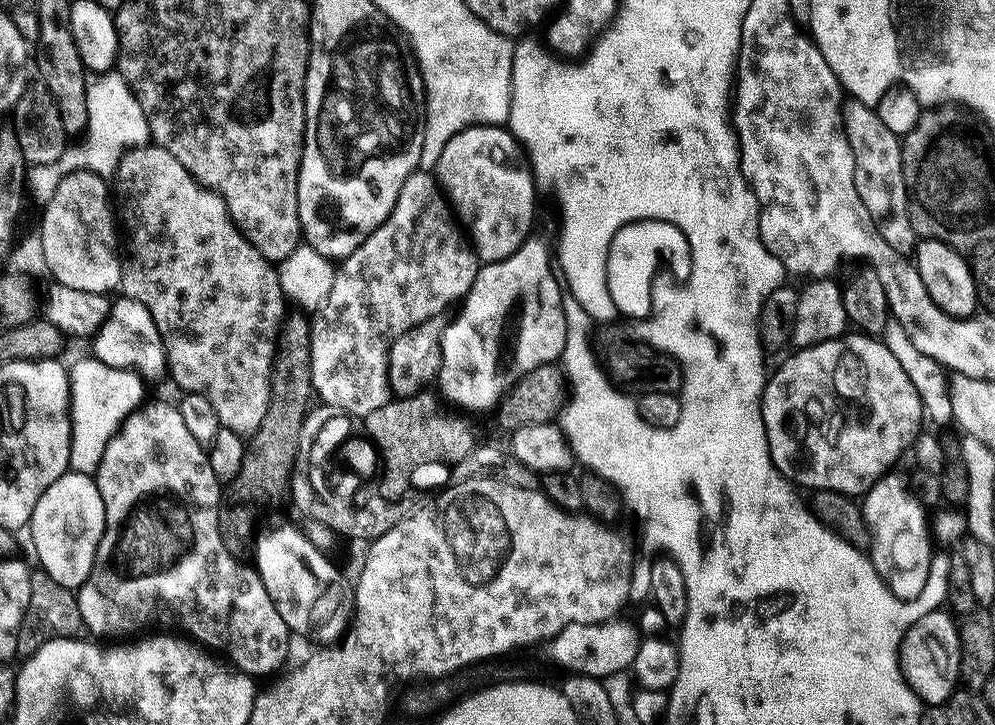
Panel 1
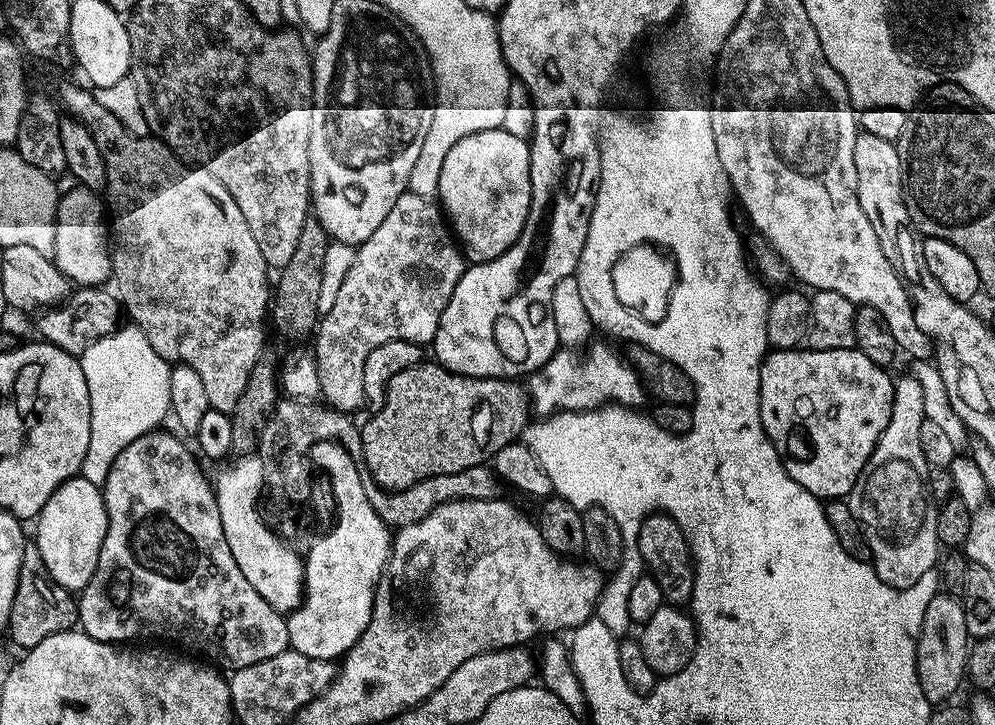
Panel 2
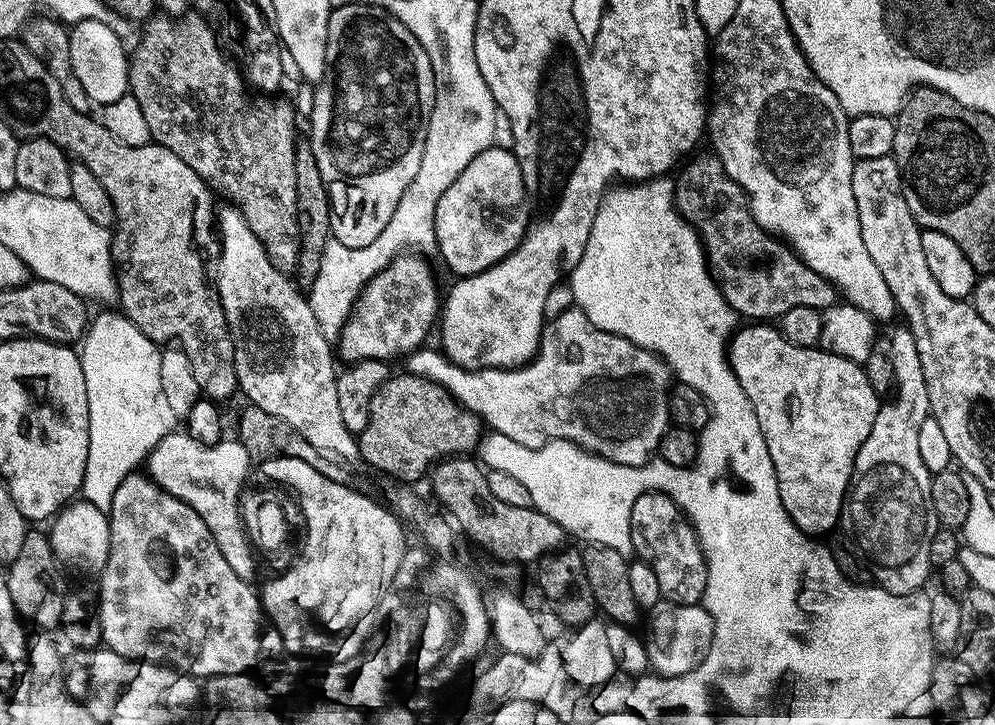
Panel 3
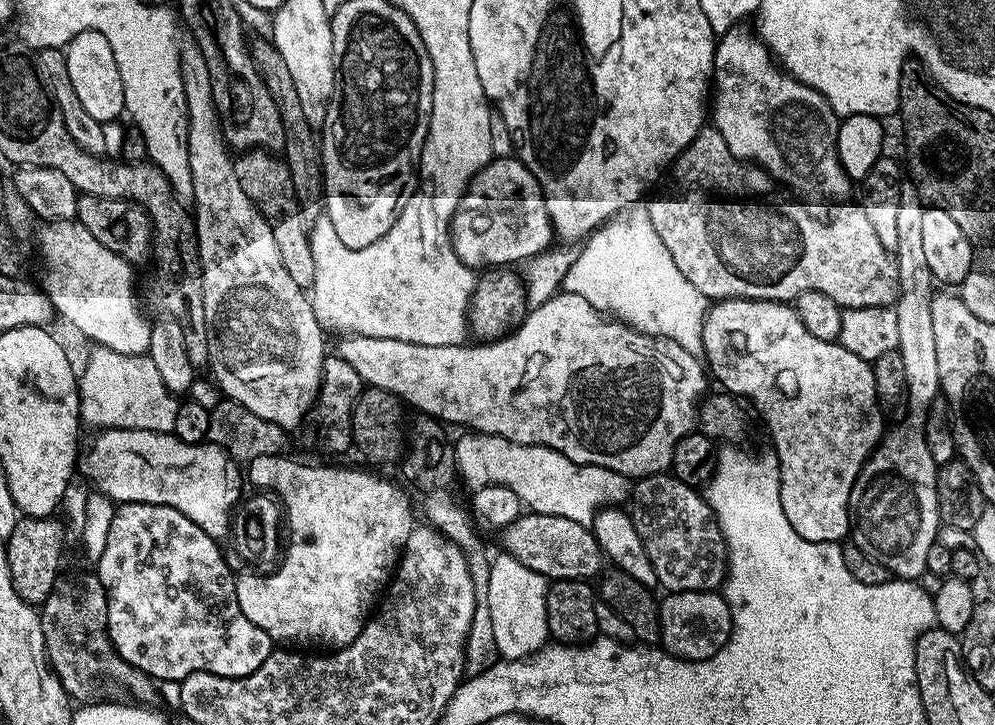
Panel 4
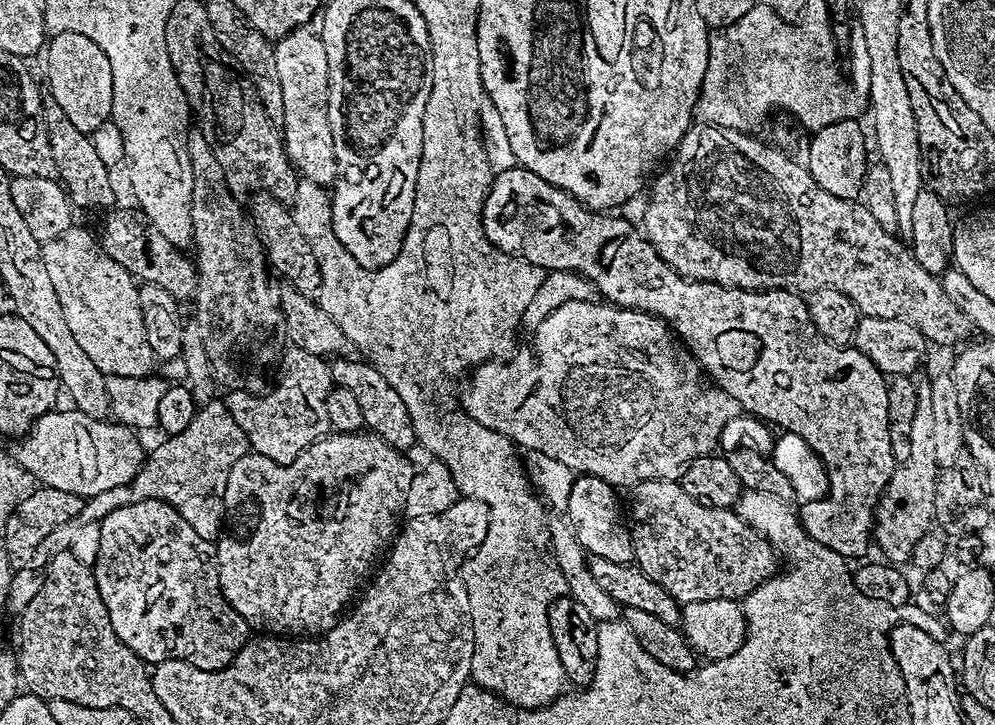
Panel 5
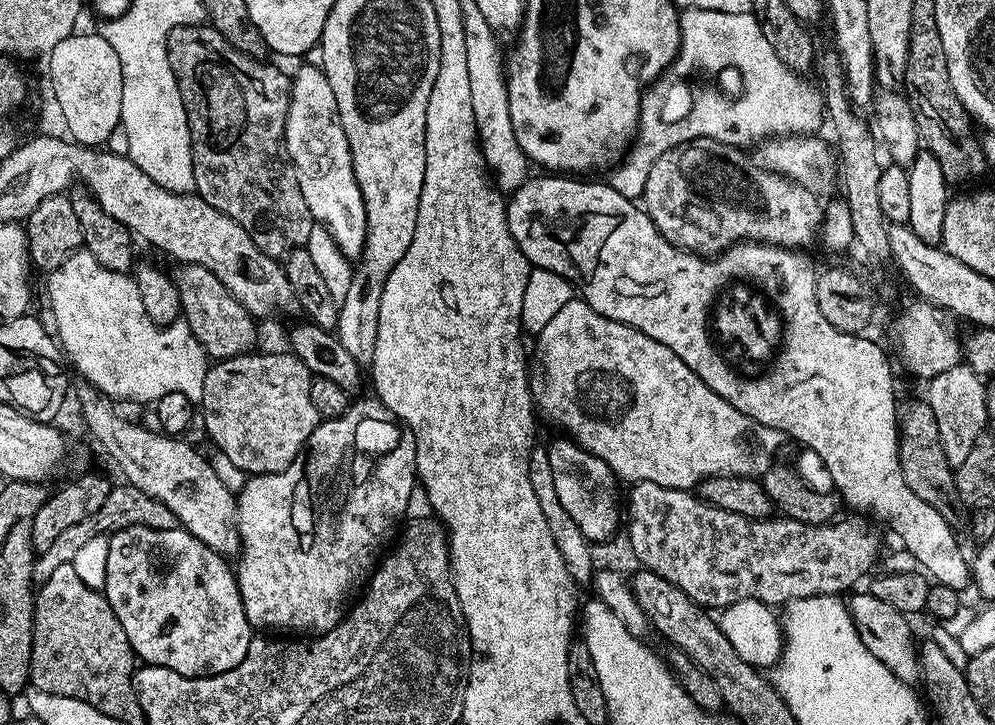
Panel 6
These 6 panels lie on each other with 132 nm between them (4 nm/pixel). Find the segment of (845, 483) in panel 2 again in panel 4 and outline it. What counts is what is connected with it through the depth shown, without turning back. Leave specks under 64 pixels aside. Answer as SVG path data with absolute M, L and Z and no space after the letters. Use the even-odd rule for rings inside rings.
M721 300L713 303L704 317L702 338L703 359L724 387L721 389L745 401L752 400L772 431L772 444L776 447L774 459L780 469L782 510L790 526L794 526L802 538L815 544L843 541L850 532L848 503L852 487L886 432L884 420L880 417L881 409L877 407L872 364L850 354L838 342L814 338L798 318L795 307L778 300Z

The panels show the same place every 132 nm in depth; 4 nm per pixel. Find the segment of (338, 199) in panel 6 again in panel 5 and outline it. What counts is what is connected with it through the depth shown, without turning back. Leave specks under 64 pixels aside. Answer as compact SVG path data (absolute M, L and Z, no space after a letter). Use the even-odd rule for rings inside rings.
M297 26L285 31L274 47L278 58L278 78L282 81L282 103L286 106L282 135L292 167L309 184L332 186L338 162L334 158L334 134L328 117L328 63L326 46L319 31Z

